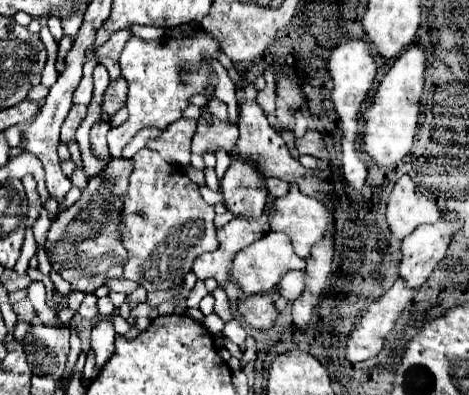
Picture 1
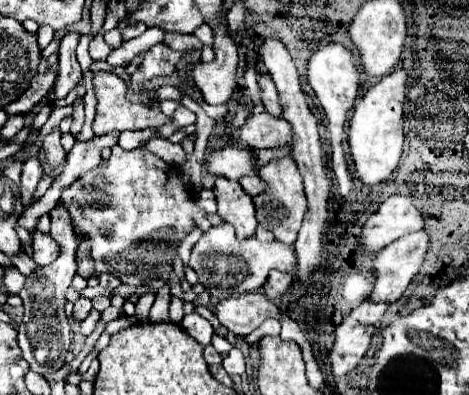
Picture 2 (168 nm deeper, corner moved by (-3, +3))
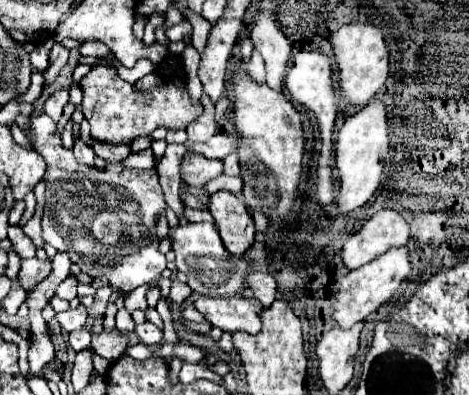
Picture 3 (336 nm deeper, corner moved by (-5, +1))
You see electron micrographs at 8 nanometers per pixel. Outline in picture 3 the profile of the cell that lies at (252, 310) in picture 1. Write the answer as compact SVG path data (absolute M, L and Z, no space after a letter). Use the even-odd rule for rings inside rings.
M242 294L236 296L224 296L224 298L196 298L194 308L206 318L210 326L216 326L220 330L228 332L248 332L258 334L260 330L260 310L258 302L254 298L246 298Z

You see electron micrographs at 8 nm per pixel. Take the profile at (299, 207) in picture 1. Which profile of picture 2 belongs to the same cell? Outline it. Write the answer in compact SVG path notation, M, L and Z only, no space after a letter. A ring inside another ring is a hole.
M284 156L284 158L276 158L272 162L268 162L266 166L262 166L260 170L260 178L268 184L272 184L272 188L268 188L266 194L254 196L254 204L256 204L256 216L258 222L268 228L276 240L284 242L284 244L294 244L302 218L308 212L308 202L306 202L306 194L304 194L304 186L302 186L302 176L296 168L296 162L292 156Z

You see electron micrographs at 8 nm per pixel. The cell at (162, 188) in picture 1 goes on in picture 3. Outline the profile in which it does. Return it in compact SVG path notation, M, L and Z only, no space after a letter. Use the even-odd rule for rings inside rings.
M30 116L30 144L42 154L46 160L46 204L42 216L42 232L44 240L70 256L70 260L86 272L90 278L106 278L110 288L118 288L122 292L132 292L142 284L154 280L162 270L166 270L166 256L158 252L158 236L156 236L156 218L166 212L166 202L162 196L162 188L158 184L158 174L154 168L150 170L126 170L122 164L106 164L106 170L88 168L74 160L72 150L62 146L60 134L56 132L56 124L50 122L50 116Z

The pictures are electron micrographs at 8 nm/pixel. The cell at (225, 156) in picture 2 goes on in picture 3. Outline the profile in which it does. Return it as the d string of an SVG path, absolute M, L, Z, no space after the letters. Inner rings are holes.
M186 152L180 162L180 178L188 186L202 186L202 182L208 182L210 178L222 174L222 162L220 160L208 160L198 158L198 154Z

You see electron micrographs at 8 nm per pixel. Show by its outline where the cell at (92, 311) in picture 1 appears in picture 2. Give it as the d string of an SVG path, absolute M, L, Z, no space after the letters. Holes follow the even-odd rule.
M80 298L76 304L74 304L74 318L76 320L84 320L92 310L92 302L88 298Z

